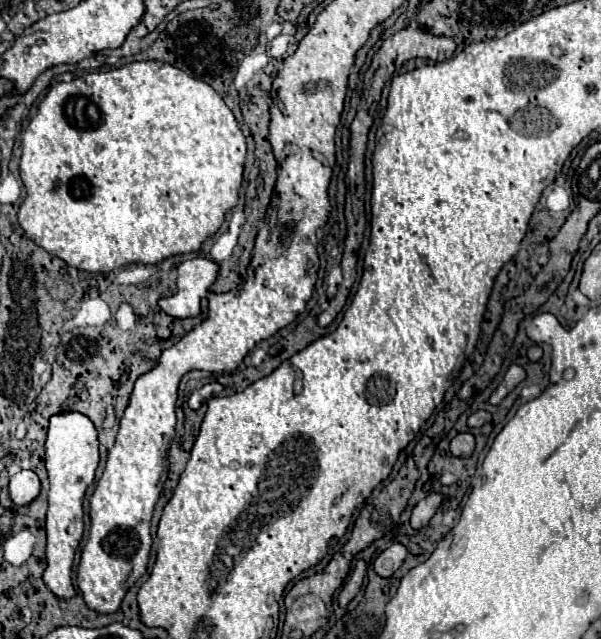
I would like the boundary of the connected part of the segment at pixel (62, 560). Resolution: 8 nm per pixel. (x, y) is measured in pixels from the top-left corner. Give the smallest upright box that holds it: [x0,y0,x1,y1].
[45,412,99,596]

